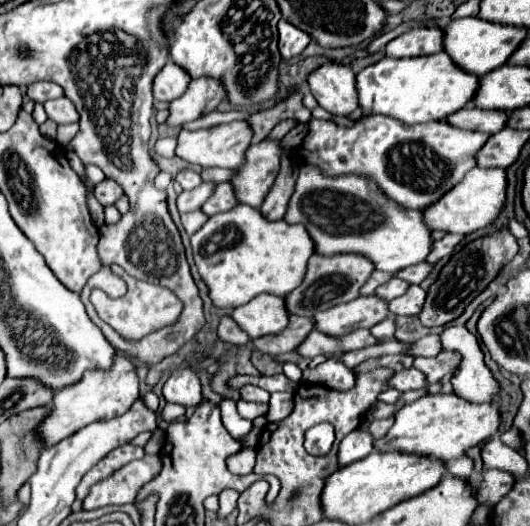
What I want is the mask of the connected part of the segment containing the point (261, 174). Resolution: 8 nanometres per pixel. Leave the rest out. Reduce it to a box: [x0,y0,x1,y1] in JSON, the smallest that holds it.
[231,139,283,207]

